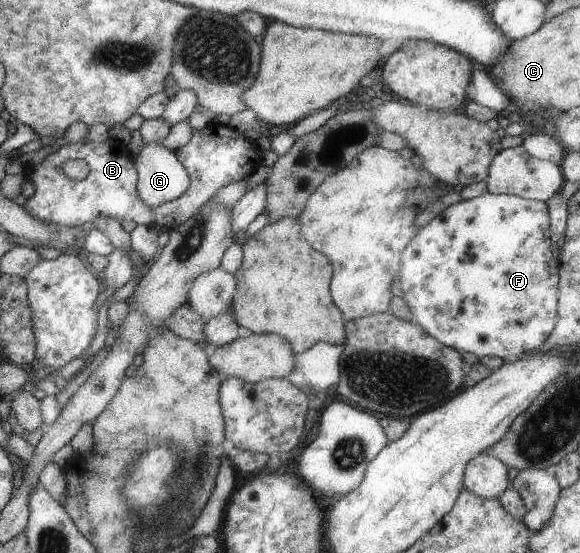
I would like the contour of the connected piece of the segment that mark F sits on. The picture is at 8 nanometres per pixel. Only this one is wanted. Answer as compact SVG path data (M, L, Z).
M488 190L471 199L460 199L460 202L451 204L442 210L438 216L434 216L426 226L419 228L416 236L403 248L402 262L400 263L400 274L397 276L396 286L400 288L400 294L410 314L412 322L420 324L427 332L436 338L440 344L447 345L448 348L454 348L458 352L474 354L478 359L483 356L496 356L502 361L507 362L511 359L517 359L521 355L537 352L537 348L542 346L544 340L555 328L558 322L558 300L559 294L556 294L556 284L558 282L558 262L552 254L552 244L550 244L551 222L548 222L548 207L545 202L533 201L520 198L519 196L507 194L492 194Z

